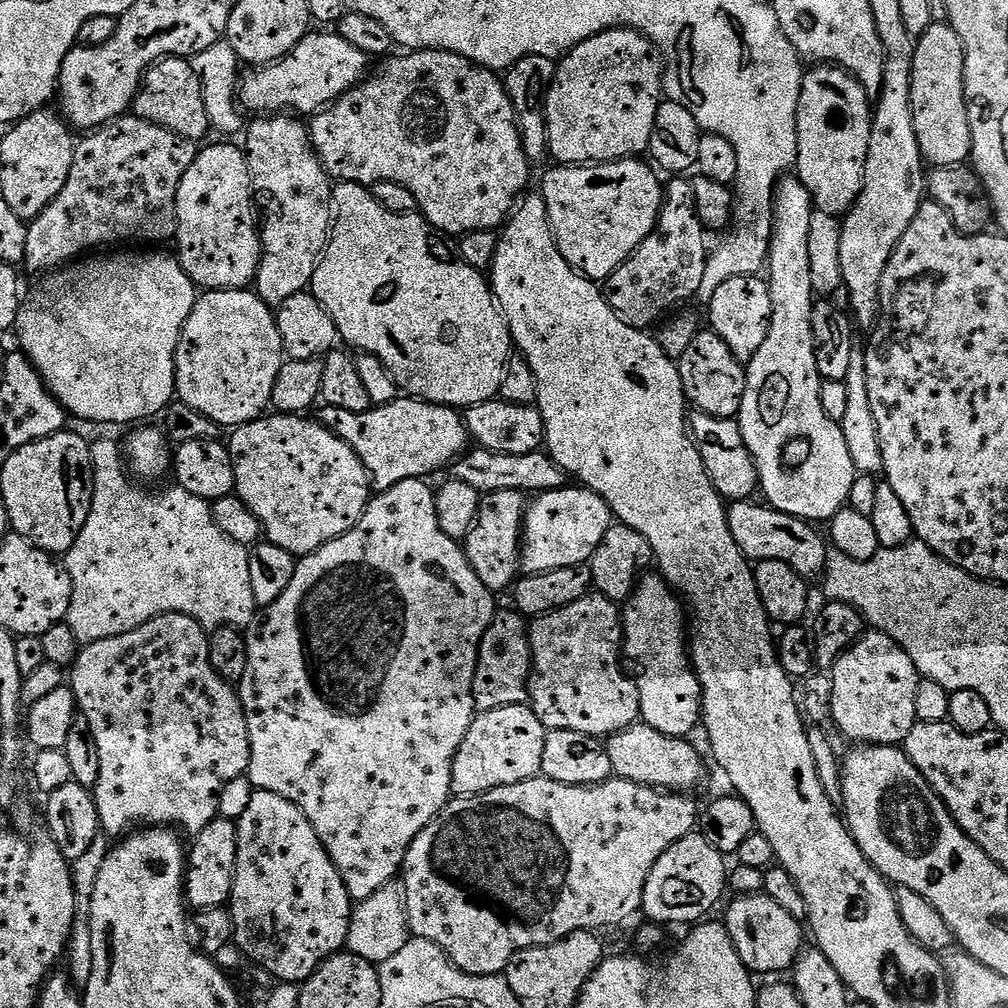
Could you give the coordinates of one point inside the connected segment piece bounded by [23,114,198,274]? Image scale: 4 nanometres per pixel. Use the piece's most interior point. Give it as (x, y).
(123, 185)

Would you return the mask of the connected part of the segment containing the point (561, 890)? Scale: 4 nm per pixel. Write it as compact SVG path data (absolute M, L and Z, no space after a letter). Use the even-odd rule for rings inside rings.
M542 774L536 776L533 780L518 782L514 786L495 788L489 792L482 793L480 796L461 796L459 798L453 798L449 800L448 805L446 805L446 807L444 807L444 809L426 825L426 827L424 827L422 834L418 834L418 838L414 838L414 842L410 846L410 850L404 859L402 887L404 889L404 909L408 915L408 931L415 939L434 942L444 951L444 953L446 953L449 960L451 960L457 968L470 973L471 976L498 976L507 969L508 963L512 961L512 956L516 952L530 950L531 948L537 948L538 946L546 946L547 944L553 944L559 940L565 940L567 936L574 934L575 932L596 932L597 930L601 930L600 928L612 928L615 924L624 924L635 914L635 912L639 913L641 911L642 894L644 893L644 887L646 886L646 878L650 878L650 870L654 870L654 862L658 862L658 858L662 858L662 854L666 854L666 850L674 842L678 842L683 836L689 836L697 827L698 807L696 808L696 804L692 799L693 797L688 794L663 792L655 788L647 788L641 784L635 784L629 780L621 780L619 778L613 778L606 782L602 782L601 784L595 784L594 786L566 786L562 782L547 780Z

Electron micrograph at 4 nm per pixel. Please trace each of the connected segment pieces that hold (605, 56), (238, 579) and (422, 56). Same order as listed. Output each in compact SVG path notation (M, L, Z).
M611 28L582 42L557 63L556 77L544 99L551 159L560 166L587 166L643 157L649 151L654 118L661 103L662 57L656 45L641 32Z
M112 440L106 441L104 448L98 442L92 444L92 465L94 466L94 498L90 506L90 518L86 518L86 526L82 530L82 534L78 534L74 546L70 546L70 550L62 560L72 583L72 597L66 623L70 626L70 630L74 630L81 645L102 642L102 638L118 638L118 634L130 634L130 630L138 630L138 626L166 614L186 614L197 620L205 630L214 628L247 629L258 615L254 602L254 589L250 587L249 549L243 548L238 542L233 542L231 538L226 538L226 534L222 534L222 530L218 530L218 522L214 522L211 503L182 490L179 486L171 486L172 488L166 489L161 496L151 496L150 493L143 492L139 488L141 485L133 479L126 467L126 456L121 445L119 448Z
M426 48L400 55L404 56L393 55L391 58L385 59L381 63L385 64L376 73L373 71L371 75L349 89L346 94L342 94L327 108L311 117L312 145L315 146L318 158L324 164L324 169L333 181L345 184L371 186L385 180L386 182L398 182L398 186L406 186L406 190L410 190L410 194L414 194L419 215L426 217L429 224L445 237L459 238L466 235L467 232L477 232L478 230L491 232L499 229L507 221L513 209L517 207L521 197L525 195L524 187L528 184L528 171L530 171L528 159L522 150L520 128L516 125L516 111L504 88L503 79L491 68L483 68L481 64L470 62L453 52Z

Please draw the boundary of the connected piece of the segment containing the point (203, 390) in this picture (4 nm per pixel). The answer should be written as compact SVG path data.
M230 288L208 290L197 299L190 318L180 335L176 351L176 396L179 403L206 414L221 429L235 430L241 424L260 419L269 411L274 390L274 378L282 370L286 357L282 334L278 334L276 313L252 290Z

